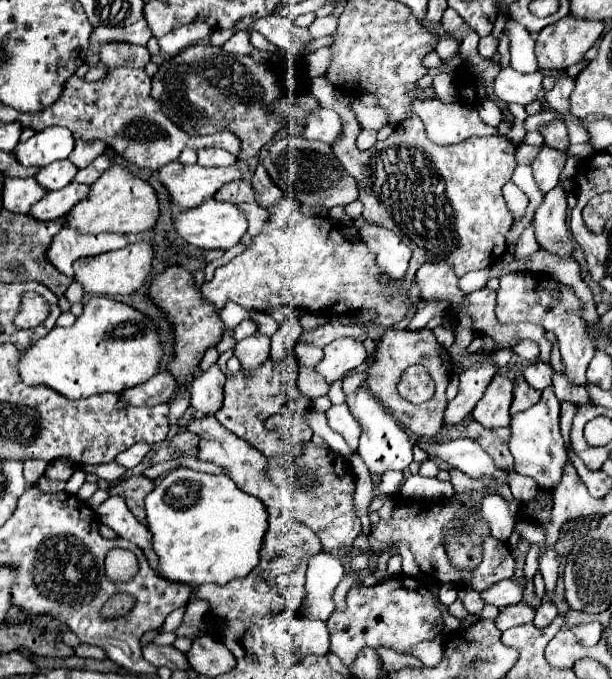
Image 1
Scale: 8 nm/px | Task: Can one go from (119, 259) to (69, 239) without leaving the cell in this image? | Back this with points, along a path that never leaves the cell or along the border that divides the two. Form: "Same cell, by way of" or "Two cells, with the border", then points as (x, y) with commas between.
Two cells, with the border (73, 277), (73, 265), (76, 260), (88, 256), (99, 256), (114, 250), (121, 250), (126, 248), (128, 244), (131, 244)

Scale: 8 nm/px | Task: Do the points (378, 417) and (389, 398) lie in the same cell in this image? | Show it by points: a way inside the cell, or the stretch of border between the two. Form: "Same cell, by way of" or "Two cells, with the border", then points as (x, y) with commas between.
Two cells, with the border (364, 386), (412, 437)

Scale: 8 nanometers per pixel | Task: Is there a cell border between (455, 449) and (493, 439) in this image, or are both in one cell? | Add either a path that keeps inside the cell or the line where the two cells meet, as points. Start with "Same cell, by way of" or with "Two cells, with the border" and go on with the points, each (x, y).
Two cells, with the border (467, 437), (471, 438), (472, 440), (476, 440), (476, 442), (480, 444), (480, 446), (492, 457), (493, 463), (496, 464), (498, 468), (508, 471)

